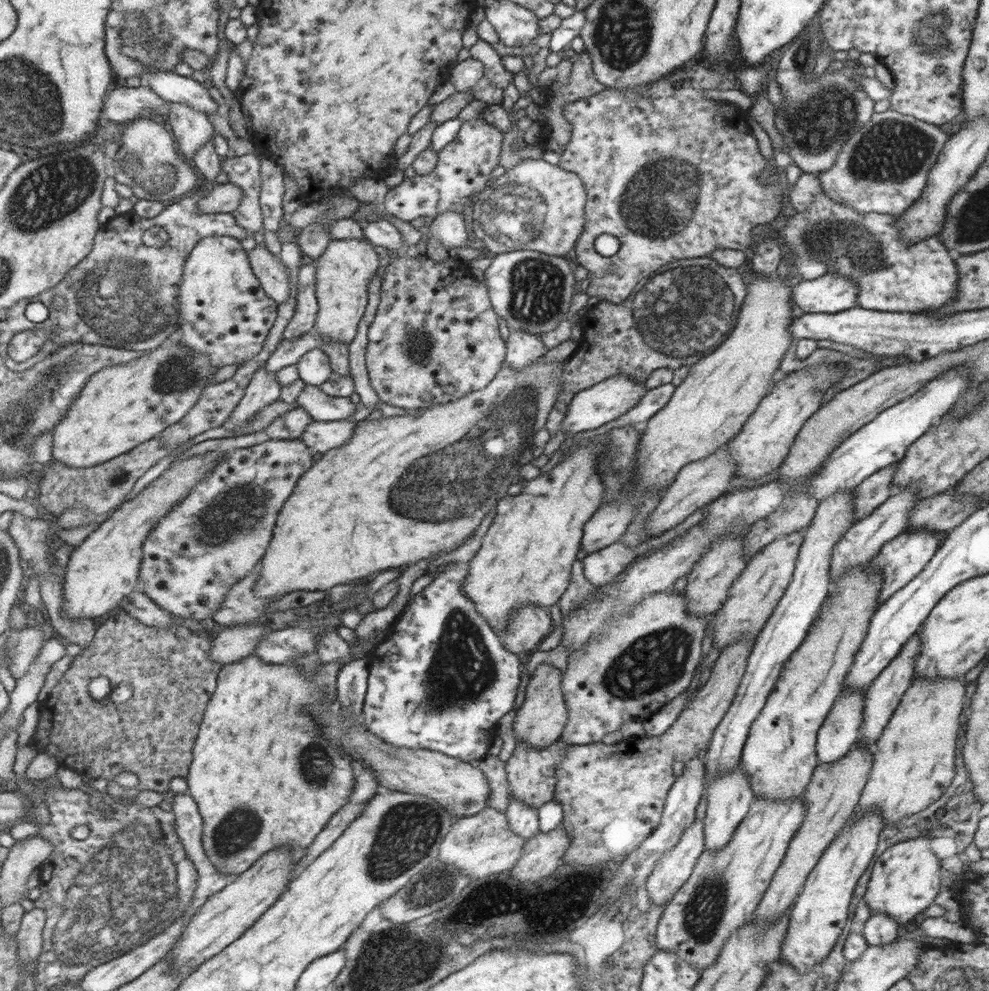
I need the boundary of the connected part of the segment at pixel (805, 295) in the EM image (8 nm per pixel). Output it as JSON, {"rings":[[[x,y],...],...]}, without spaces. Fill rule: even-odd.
{"rings":[[[823,274],[814,279],[799,280],[793,288],[795,308],[800,314],[836,314],[857,304],[858,284],[847,275]]]}

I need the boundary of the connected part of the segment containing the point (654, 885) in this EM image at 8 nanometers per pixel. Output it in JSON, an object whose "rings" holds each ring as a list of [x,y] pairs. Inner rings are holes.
{"rings":[[[693,819],[691,824],[679,835],[674,847],[670,851],[665,851],[655,861],[651,872],[644,882],[651,904],[665,906],[668,900],[679,892],[679,888],[682,888],[683,884],[689,878],[697,857],[703,852],[705,847],[703,825],[702,820]]]}

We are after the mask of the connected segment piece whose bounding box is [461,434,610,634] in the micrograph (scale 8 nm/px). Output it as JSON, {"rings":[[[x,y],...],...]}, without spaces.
{"rings":[[[604,434],[602,442],[594,440],[587,447],[575,449],[561,458],[548,473],[540,473],[534,479],[511,484],[511,496],[502,496],[497,500],[495,515],[480,540],[479,549],[468,562],[469,575],[461,588],[474,601],[478,615],[484,618],[496,634],[506,629],[506,623],[516,608],[521,608],[524,604],[551,606],[562,596],[567,584],[570,584],[569,568],[574,564],[577,548],[581,547],[581,532],[598,510],[605,490],[601,472],[598,472],[597,458],[606,450],[609,440],[610,436]]]}

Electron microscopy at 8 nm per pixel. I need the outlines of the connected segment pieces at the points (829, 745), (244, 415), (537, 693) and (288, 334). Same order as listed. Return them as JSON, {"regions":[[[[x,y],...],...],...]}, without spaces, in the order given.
{"regions":[[[[841,692],[826,721],[819,728],[818,761],[837,762],[850,752],[862,727],[864,694]]],[[[264,367],[258,368],[248,384],[244,397],[232,412],[225,426],[232,429],[235,426],[245,424],[259,410],[273,404],[275,400],[280,400],[281,395],[282,386],[276,373],[265,370]]],[[[539,664],[529,677],[525,686],[523,702],[516,709],[511,728],[515,731],[515,740],[524,742],[535,748],[549,747],[561,738],[565,730],[569,709],[566,707],[565,694],[562,693],[562,670],[549,664]]],[[[307,259],[298,272],[297,312],[287,325],[284,338],[297,340],[316,328],[319,313],[316,295],[316,259]]]]}

